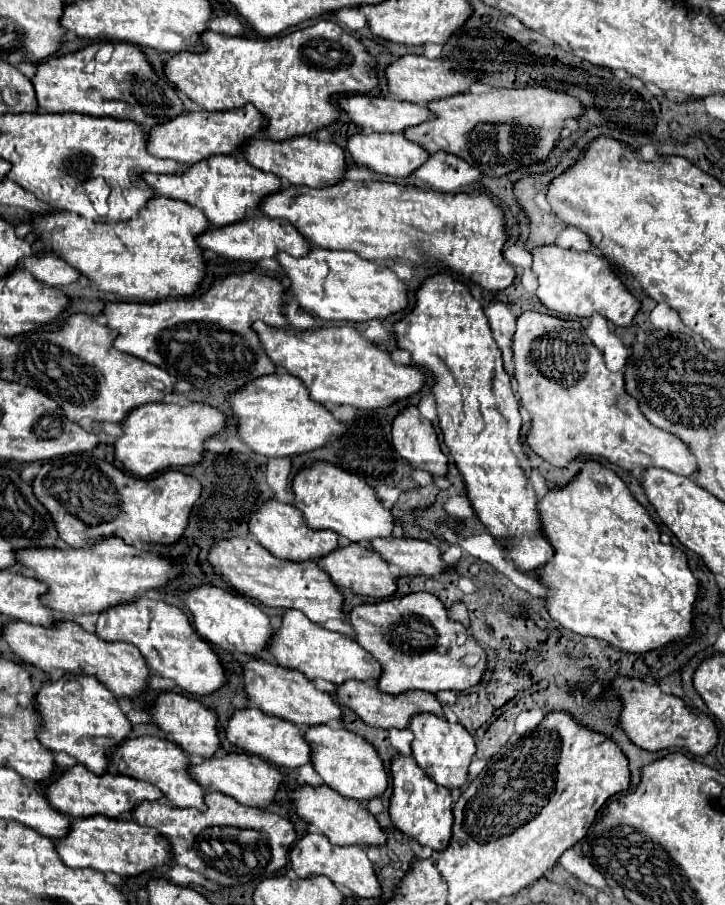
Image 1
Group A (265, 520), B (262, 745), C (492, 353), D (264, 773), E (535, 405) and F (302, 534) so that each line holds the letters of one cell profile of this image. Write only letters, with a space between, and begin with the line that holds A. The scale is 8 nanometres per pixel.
A F
B
C
D
E

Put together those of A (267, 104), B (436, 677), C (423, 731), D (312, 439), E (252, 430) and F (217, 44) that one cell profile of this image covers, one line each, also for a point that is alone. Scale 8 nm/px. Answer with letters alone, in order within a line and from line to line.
A F
B
C
D E

